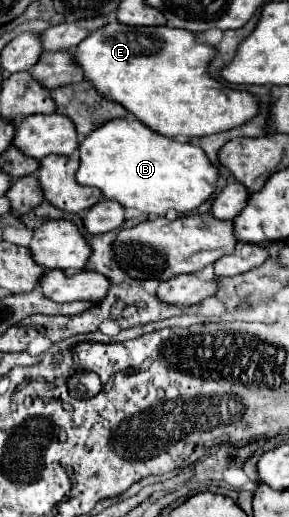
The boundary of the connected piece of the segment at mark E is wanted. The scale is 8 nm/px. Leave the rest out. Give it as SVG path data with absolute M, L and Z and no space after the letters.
M109 21L107 25L93 31L87 39L83 39L73 51L73 63L81 67L83 79L89 81L97 93L103 93L105 99L123 105L135 119L143 125L151 127L159 135L175 137L203 137L219 131L227 131L231 127L239 127L241 123L253 119L257 115L257 101L247 91L235 91L225 87L223 83L211 79L207 75L207 63L215 55L215 49L197 43L195 35L185 29L173 27L129 27L119 21Z

